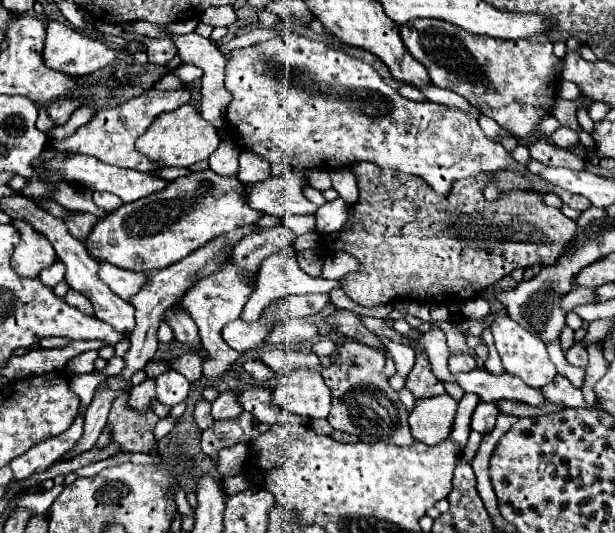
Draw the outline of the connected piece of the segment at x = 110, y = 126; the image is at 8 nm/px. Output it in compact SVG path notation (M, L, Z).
M184 85L180 89L172 89L172 91L158 91L158 89L148 89L144 91L140 97L134 97L130 101L126 101L120 107L114 109L102 109L100 113L94 115L94 119L86 125L82 125L72 137L64 139L64 141L50 141L46 147L46 153L52 153L52 149L62 149L62 151L76 151L76 153L86 153L86 155L94 155L100 161L108 163L108 165L122 165L134 171L154 171L160 165L152 163L148 157L140 155L134 147L134 141L152 125L152 121L166 111L174 111L178 107L182 107L184 103L190 101L190 89Z

